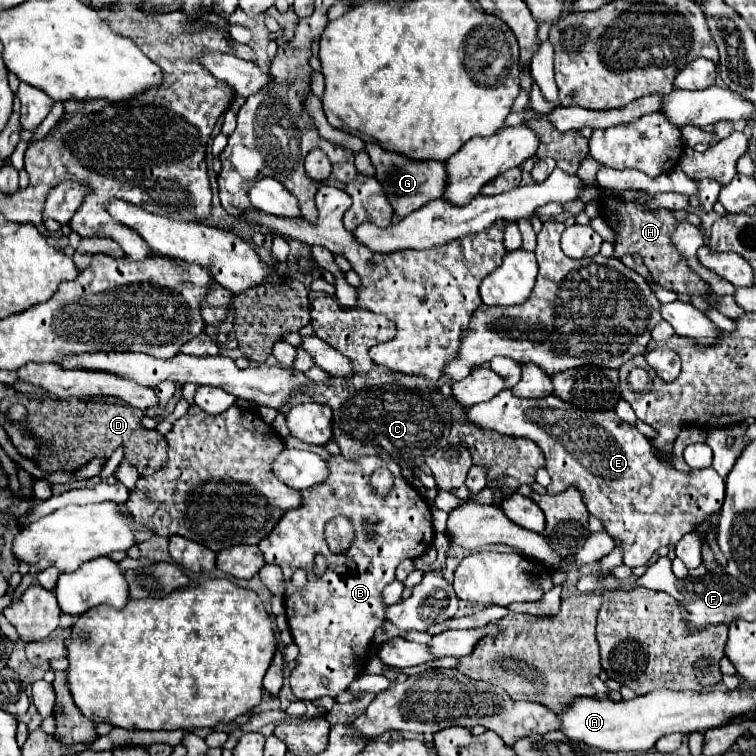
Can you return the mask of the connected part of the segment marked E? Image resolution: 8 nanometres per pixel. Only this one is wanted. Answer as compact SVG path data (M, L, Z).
M505 388L487 402L467 406L465 418L483 430L495 430L505 436L533 440L543 450L547 462L545 468L551 476L547 492L557 494L569 486L577 488L589 514L603 520L603 528L615 536L617 544L623 542L623 562L629 568L647 566L661 546L675 546L685 534L695 530L695 524L701 524L709 514L719 512L723 506L725 480L713 468L691 470L691 474L669 468L653 454L649 440L639 434L635 426L629 426L617 418L615 412L583 412L571 404L563 404L563 400L553 394L545 398L523 400Z

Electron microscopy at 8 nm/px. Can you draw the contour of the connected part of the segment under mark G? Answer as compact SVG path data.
M367 142L365 144L367 154L371 156L371 162L375 166L375 178L383 186L387 200L391 202L395 214L407 216L415 212L415 208L421 208L429 200L441 198L445 188L447 188L447 170L443 162L437 160L411 160L403 154L383 150L379 144Z

